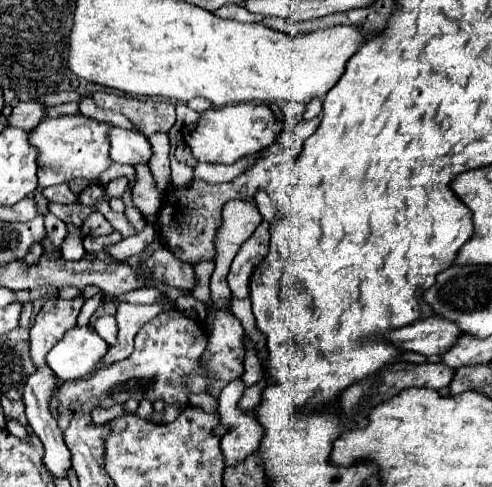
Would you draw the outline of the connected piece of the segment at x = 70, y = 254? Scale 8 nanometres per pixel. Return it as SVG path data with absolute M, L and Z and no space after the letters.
M67 223L68 235L61 245L63 257L69 261L76 261L77 257L83 257L84 236L81 227Z

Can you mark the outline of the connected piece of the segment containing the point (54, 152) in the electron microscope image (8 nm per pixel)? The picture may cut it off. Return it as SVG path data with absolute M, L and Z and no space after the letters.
M75 114L75 116L47 118L31 132L29 142L39 152L39 158L37 158L39 188L36 188L34 192L38 214L48 212L49 201L41 199L40 190L43 186L69 182L73 178L85 178L89 182L95 182L111 166L111 162L113 162L113 160L109 160L109 132L111 130L113 130L113 124L101 124L101 122L89 120L81 114Z

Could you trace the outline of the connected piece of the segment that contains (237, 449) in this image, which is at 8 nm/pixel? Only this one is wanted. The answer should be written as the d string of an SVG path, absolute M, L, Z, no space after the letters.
M241 376L233 382L233 384L227 384L223 390L221 390L221 396L219 396L219 418L221 418L221 426L227 428L225 436L221 438L221 450L225 454L225 466L231 466L231 464L237 464L241 462L245 456L257 452L259 448L259 442L261 442L261 436L263 436L263 430L261 426L257 424L255 418L251 418L249 412L241 412L237 408L237 402L239 398L243 396L245 392L245 382L241 380Z

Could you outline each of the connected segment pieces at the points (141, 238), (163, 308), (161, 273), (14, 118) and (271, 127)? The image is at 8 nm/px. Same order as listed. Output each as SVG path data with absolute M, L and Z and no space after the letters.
M149 224L143 232L135 234L135 236L129 236L129 238L123 238L119 244L111 246L109 252L115 256L115 258L125 258L125 256L133 256L133 254L139 254L141 250L145 250L155 238L159 236L157 232L157 226Z
M161 298L159 302L149 304L149 306L131 306L127 302L121 302L115 314L115 320L119 326L119 342L115 346L109 346L109 352L101 360L99 368L127 358L133 352L133 338L137 334L137 328L141 328L145 322L149 322L157 314L167 312L169 308L175 308L175 302L169 298Z
M159 248L149 260L147 260L149 272L159 276L159 280L167 282L169 286L181 288L181 290L191 290L195 282L193 266L185 264L183 260L177 260L173 252L167 252L167 248Z
M19 102L11 116L7 118L9 126L17 126L17 128L35 128L43 118L43 106L37 102Z
M229 104L221 108L209 108L201 114L199 124L193 128L189 146L193 156L199 162L213 164L233 164L239 158L251 156L261 148L267 148L275 136L281 132L281 126L275 122L273 112L265 104Z

